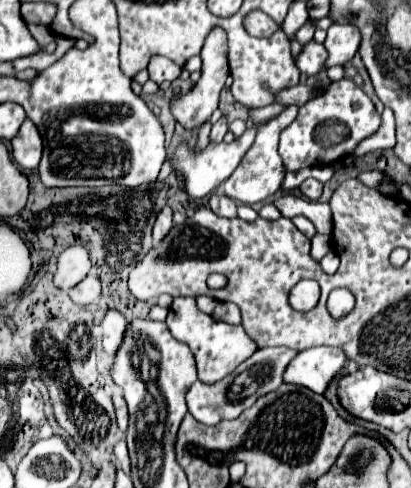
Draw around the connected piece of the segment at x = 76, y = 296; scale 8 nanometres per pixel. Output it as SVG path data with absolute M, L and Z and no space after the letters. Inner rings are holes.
M87 274L77 286L73 286L69 290L69 296L79 306L87 306L87 304L95 302L101 296L101 282L99 282L99 278L95 274Z

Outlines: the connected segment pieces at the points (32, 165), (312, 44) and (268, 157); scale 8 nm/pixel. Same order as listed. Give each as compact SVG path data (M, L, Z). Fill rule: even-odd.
M25 120L19 132L11 138L11 154L15 162L21 168L35 170L41 160L41 150L43 150L43 142L35 124L31 120Z
M309 40L301 48L295 64L307 76L313 76L313 74L321 72L323 70L323 64L325 64L325 46L323 44L317 44L315 40Z
M287 106L281 112L281 116L277 116L269 124L257 128L257 136L255 136L253 146L247 150L247 154L243 156L243 160L235 168L235 172L223 182L223 192L229 198L233 198L235 202L243 202L243 204L255 204L255 202L263 202L265 198L273 196L281 188L283 178L285 178L285 166L283 166L283 160L281 160L281 156L277 152L279 134L297 116L297 110L299 110L297 106Z

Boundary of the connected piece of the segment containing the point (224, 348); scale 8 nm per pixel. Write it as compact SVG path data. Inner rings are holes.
M175 298L173 300L173 304L169 308L169 316L167 316L167 328L171 330L173 336L177 336L177 340L183 340L185 344L189 344L189 348L197 360L199 380L205 384L213 384L213 382L221 380L223 376L233 372L241 362L245 362L257 350L257 344L245 334L243 326L225 324L225 322L219 322L213 316L201 312L197 308L195 298Z

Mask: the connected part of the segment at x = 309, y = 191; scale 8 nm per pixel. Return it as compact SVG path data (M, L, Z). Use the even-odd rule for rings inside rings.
M309 178L309 180L303 182L299 189L308 199L317 200L322 194L323 184L313 180L313 178Z

